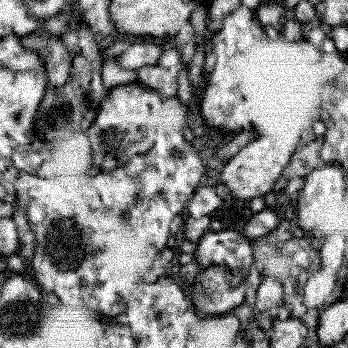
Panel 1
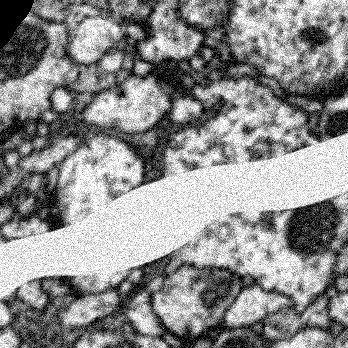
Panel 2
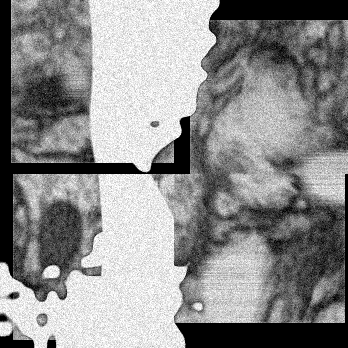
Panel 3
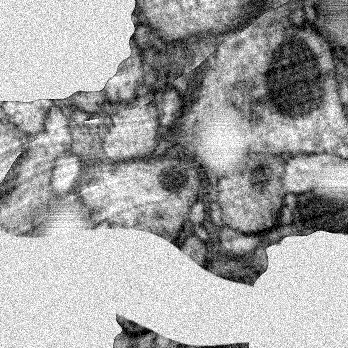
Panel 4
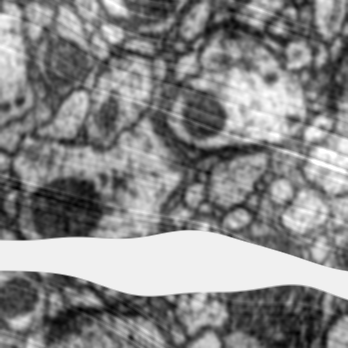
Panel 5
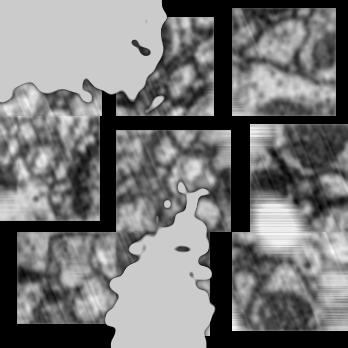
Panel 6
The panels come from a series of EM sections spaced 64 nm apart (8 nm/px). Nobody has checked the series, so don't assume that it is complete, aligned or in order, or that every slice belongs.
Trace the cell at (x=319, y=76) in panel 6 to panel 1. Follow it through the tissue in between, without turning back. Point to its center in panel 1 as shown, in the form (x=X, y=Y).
(x=127, y=123)

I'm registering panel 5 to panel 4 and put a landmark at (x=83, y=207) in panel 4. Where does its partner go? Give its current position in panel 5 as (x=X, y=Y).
(x=306, y=95)

